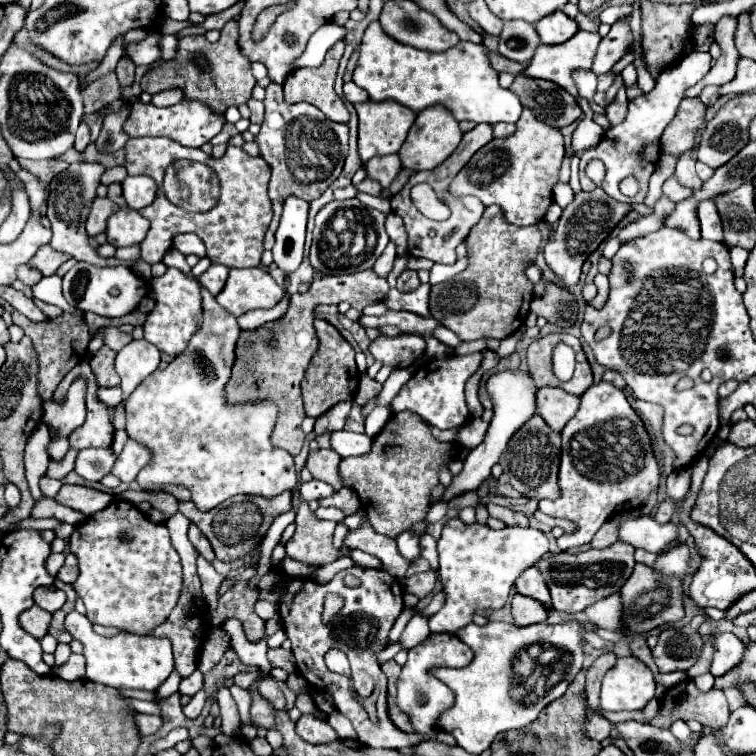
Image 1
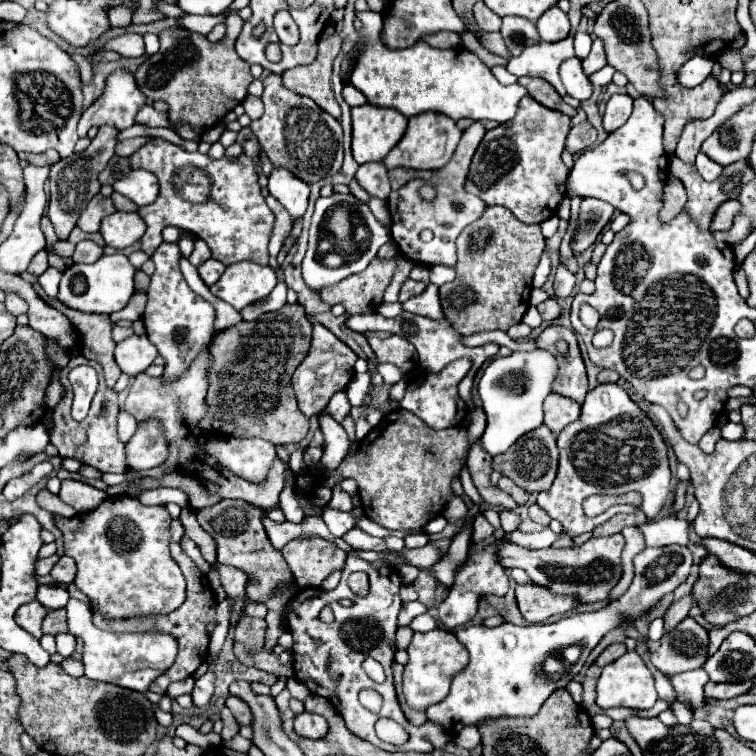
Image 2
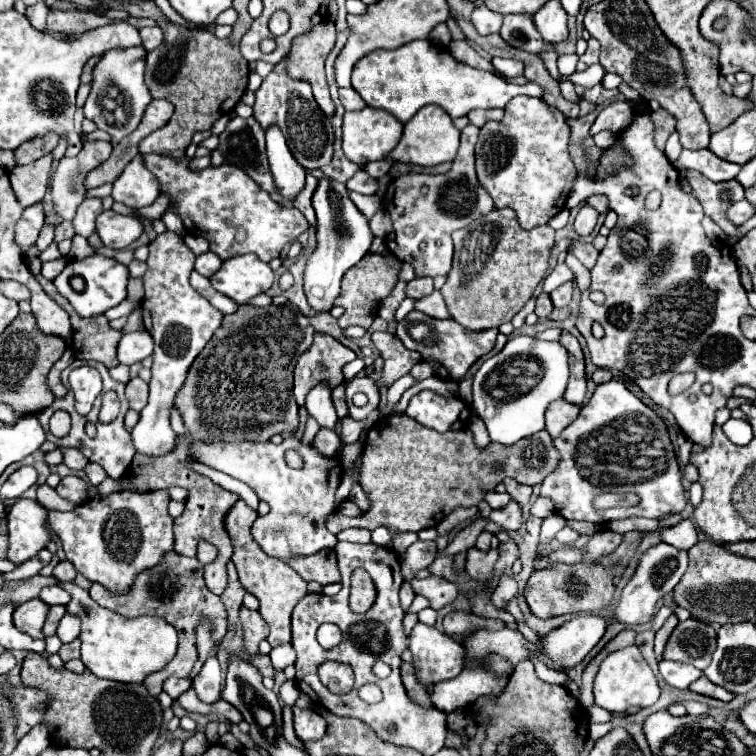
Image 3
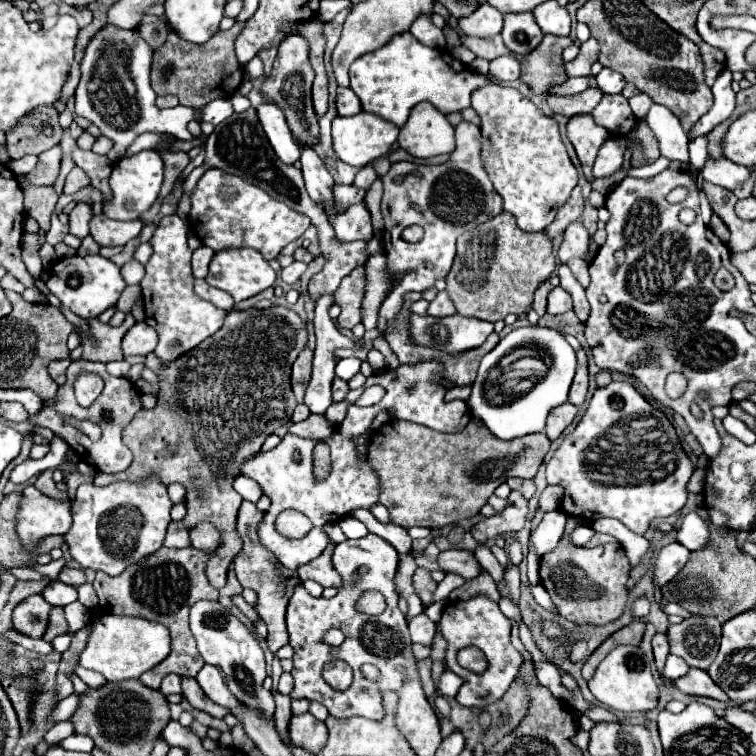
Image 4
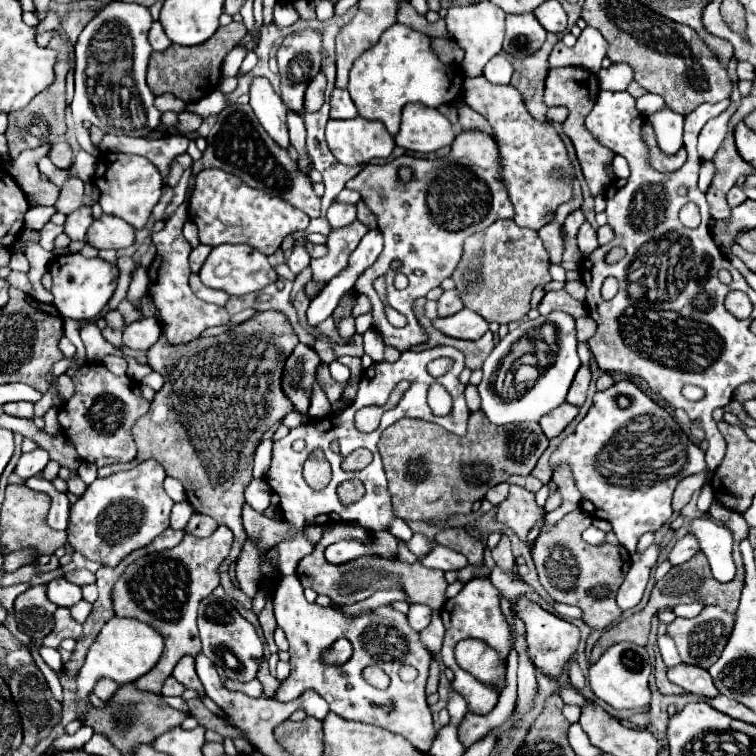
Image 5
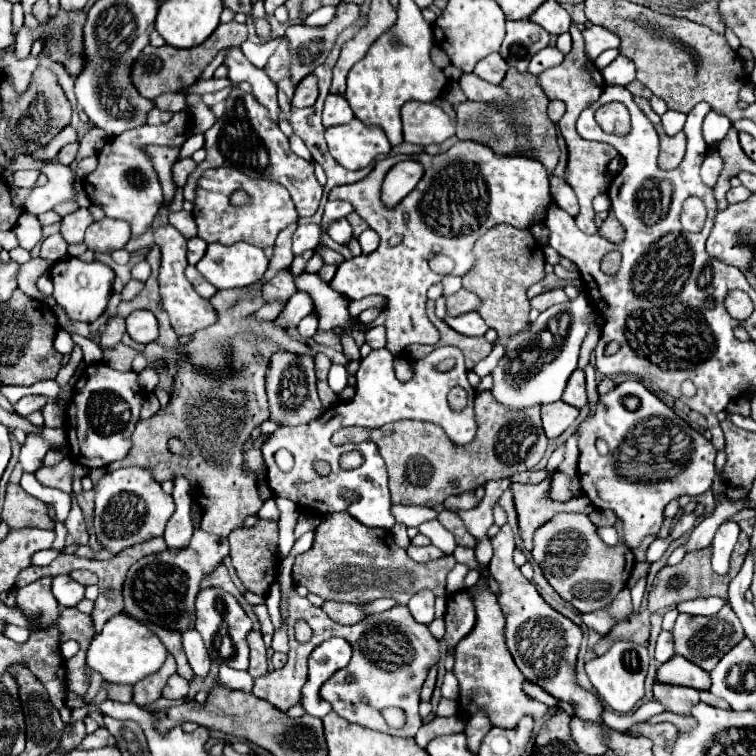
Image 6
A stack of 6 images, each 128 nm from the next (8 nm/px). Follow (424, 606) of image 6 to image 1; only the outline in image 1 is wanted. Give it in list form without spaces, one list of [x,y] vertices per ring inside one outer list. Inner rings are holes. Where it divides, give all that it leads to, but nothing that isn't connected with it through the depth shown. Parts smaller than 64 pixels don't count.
[[[430,634],[420,646],[408,652],[408,662],[404,664],[400,680],[398,680],[398,706],[402,712],[410,716],[414,732],[422,734],[424,738],[436,738],[438,734],[436,722],[440,718],[440,712],[454,706],[454,692],[440,680],[428,676],[428,670],[436,666],[464,668],[472,662],[472,658],[474,658],[474,652],[454,634]]]

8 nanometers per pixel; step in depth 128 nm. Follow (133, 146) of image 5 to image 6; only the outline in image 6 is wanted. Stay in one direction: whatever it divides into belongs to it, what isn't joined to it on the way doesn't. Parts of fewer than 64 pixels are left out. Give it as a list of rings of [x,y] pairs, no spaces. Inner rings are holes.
[[[146,146],[144,152],[152,158],[152,164],[156,168],[156,174],[160,178],[162,190],[164,190],[164,206],[168,208],[176,194],[176,184],[172,180],[172,166],[180,156],[180,148],[166,148],[166,146]]]

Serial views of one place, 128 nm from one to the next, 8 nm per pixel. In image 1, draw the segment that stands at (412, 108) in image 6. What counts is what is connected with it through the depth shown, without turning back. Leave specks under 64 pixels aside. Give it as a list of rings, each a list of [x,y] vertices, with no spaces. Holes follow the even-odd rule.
[[[430,106],[424,112],[418,114],[414,126],[410,128],[410,134],[406,138],[406,142],[402,144],[398,156],[404,164],[404,168],[408,170],[434,170],[436,166],[440,166],[460,144],[462,140],[462,132],[458,128],[456,118],[452,116],[452,112],[446,106]]]

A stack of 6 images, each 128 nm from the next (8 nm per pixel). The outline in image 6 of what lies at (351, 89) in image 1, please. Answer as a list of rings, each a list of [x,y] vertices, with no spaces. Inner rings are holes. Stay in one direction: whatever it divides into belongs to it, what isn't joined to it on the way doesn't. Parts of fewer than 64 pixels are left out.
[[[328,94],[326,104],[324,104],[324,112],[322,112],[322,124],[326,128],[330,128],[330,126],[346,124],[352,118],[354,118],[354,112],[352,112],[348,100],[338,94]]]

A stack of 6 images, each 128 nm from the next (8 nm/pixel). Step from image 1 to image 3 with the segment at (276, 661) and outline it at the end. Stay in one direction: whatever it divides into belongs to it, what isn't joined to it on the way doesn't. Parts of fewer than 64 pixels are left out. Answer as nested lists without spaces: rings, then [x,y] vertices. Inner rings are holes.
[[[238,500],[228,510],[228,514],[224,518],[224,526],[226,526],[226,532],[228,532],[228,536],[232,540],[232,546],[234,546],[232,562],[238,570],[240,582],[246,588],[246,592],[254,594],[260,600],[260,614],[266,620],[266,624],[270,626],[270,634],[268,634],[266,640],[270,642],[270,646],[280,646],[280,644],[290,642],[290,616],[292,616],[292,610],[298,604],[298,600],[302,600],[302,596],[308,594],[308,590],[306,590],[306,582],[288,564],[284,564],[282,560],[278,560],[274,556],[268,556],[258,546],[258,542],[252,538],[250,528],[252,528],[256,518],[258,518],[258,514],[252,508],[248,508],[244,500]]]

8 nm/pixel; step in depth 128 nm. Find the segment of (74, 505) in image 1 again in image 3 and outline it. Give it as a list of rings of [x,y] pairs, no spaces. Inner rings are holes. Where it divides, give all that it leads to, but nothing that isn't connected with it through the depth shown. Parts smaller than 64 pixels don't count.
[[[78,476],[62,478],[62,482],[58,484],[56,492],[62,498],[70,500],[72,504],[76,504],[76,506],[80,506],[80,504],[84,504],[88,500],[88,484],[82,478],[78,478]]]

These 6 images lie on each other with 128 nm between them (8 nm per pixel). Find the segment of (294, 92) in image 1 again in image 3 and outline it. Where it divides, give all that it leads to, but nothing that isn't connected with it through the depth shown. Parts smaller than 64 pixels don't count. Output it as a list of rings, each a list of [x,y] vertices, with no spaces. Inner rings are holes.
[[[332,20],[318,24],[308,36],[300,36],[292,44],[286,70],[294,80],[306,80],[312,86],[314,98],[326,116],[332,116],[336,106],[330,98],[324,62],[336,44],[336,26]]]

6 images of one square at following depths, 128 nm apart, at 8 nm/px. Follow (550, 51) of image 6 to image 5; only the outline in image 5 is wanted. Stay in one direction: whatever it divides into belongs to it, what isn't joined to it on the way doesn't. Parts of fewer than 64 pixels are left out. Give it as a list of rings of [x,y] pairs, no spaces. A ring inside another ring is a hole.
[[[586,26],[576,42],[574,48],[564,46],[562,42],[556,44],[556,48],[550,54],[550,66],[552,68],[564,68],[564,66],[576,66],[576,68],[584,68],[588,72],[598,72],[600,70],[600,62],[606,56],[606,40],[604,36],[600,36],[598,30]]]

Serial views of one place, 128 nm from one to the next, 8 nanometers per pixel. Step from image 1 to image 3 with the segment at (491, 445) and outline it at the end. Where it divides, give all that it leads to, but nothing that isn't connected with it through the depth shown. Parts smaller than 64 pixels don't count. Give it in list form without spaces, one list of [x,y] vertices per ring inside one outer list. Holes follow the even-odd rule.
[[[514,336],[508,340],[504,350],[492,358],[488,358],[480,370],[474,374],[474,410],[484,420],[490,440],[502,446],[512,446],[514,442],[532,436],[540,430],[544,430],[544,412],[552,400],[558,400],[564,396],[566,384],[568,384],[568,354],[558,342],[540,342],[532,336]],[[512,356],[528,356],[534,360],[540,360],[542,378],[540,384],[532,386],[528,390],[526,380],[520,384],[520,374],[514,382],[514,376],[508,378],[508,358]],[[506,386],[516,386],[516,390],[508,390]]]

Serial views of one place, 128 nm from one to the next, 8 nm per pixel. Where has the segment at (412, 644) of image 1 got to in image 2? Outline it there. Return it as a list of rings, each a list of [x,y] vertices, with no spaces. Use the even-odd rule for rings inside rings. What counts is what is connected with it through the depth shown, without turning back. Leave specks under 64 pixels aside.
[[[426,612],[426,614],[416,616],[416,618],[410,622],[410,628],[412,628],[414,632],[430,632],[430,630],[436,628],[436,620]]]

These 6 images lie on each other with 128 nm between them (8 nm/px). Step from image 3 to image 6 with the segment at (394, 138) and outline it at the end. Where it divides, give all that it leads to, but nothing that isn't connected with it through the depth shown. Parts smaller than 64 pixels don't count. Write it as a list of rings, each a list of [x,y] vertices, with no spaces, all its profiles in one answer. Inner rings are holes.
[[[358,118],[348,124],[326,128],[326,142],[330,154],[348,170],[360,170],[392,150],[384,130],[366,126]]]

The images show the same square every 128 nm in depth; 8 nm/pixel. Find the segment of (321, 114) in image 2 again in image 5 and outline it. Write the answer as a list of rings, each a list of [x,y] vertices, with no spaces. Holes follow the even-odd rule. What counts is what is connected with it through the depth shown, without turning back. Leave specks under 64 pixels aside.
[[[302,30],[284,38],[278,48],[276,60],[280,68],[280,98],[292,110],[302,114],[304,110],[304,92],[310,80],[320,72],[320,50],[322,50],[322,34],[316,30]]]

